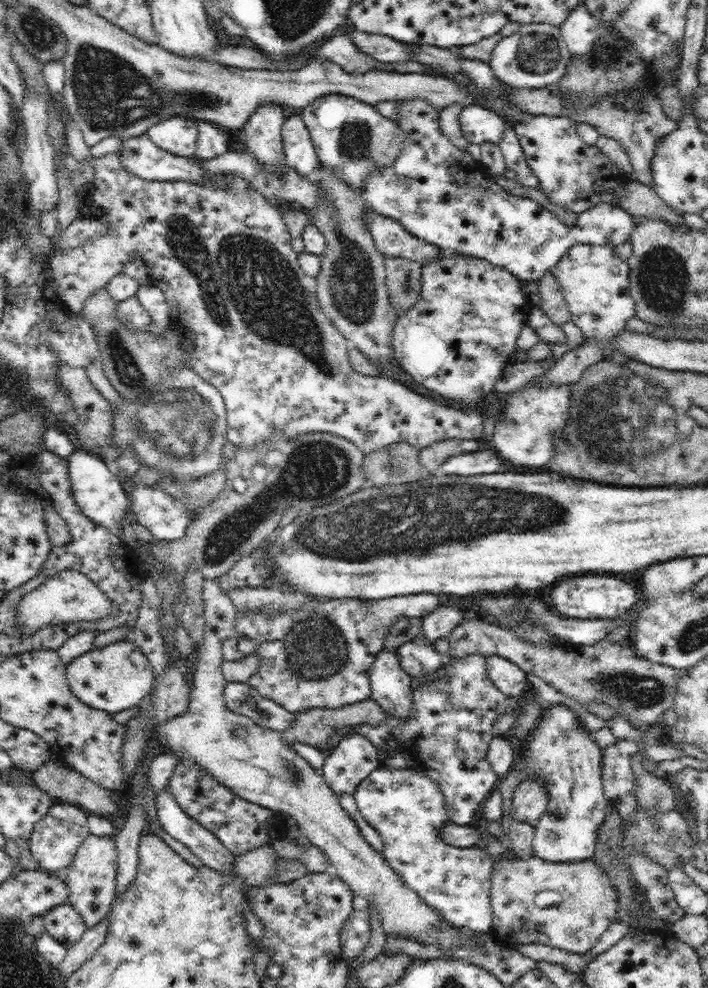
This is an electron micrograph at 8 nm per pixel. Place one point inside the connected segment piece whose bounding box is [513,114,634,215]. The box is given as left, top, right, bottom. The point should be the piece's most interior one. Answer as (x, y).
(573, 174)

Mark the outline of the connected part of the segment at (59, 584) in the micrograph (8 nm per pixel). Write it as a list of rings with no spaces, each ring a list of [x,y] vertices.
[[[63,570],[52,576],[40,587],[28,593],[17,606],[16,622],[25,636],[30,636],[38,628],[46,624],[62,624],[62,622],[93,622],[100,618],[119,616],[119,610],[110,598],[94,584],[86,575],[76,570]]]

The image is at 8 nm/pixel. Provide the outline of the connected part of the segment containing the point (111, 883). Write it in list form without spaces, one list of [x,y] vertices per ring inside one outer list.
[[[88,834],[78,847],[74,860],[65,870],[65,881],[69,890],[69,903],[79,912],[87,928],[96,926],[111,911],[116,893],[117,846],[114,836],[96,836]]]

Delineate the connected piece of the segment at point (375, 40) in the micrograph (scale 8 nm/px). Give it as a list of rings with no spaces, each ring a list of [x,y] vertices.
[[[358,30],[348,34],[352,45],[360,52],[374,57],[380,62],[406,62],[412,60],[412,45],[397,41],[394,37],[384,34],[372,34]]]

